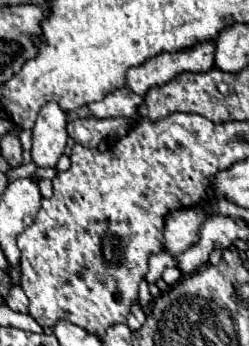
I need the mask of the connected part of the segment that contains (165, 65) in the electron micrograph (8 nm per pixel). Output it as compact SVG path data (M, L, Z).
M208 39L202 43L196 43L192 49L182 49L174 53L158 53L146 63L128 69L126 81L128 87L144 95L154 85L168 83L174 75L182 71L210 71L214 67L214 47L216 41Z

